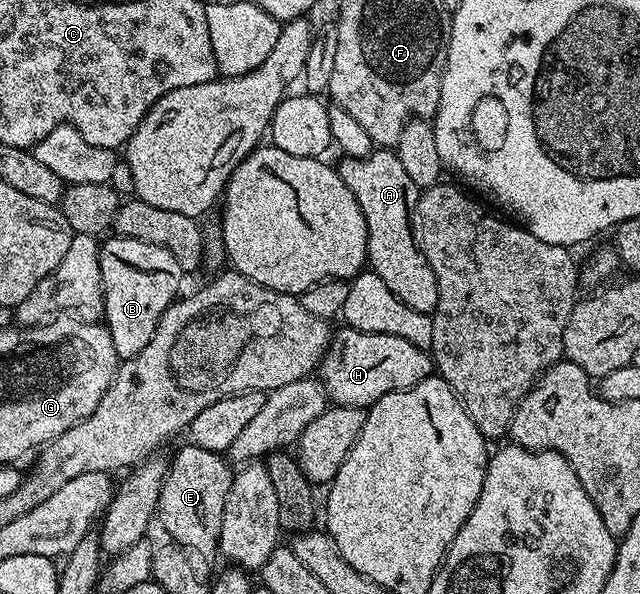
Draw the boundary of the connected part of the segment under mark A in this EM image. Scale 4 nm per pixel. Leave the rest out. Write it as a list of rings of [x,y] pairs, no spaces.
[[[374,149],[367,155],[357,158],[345,157],[336,164],[337,172],[343,177],[345,184],[355,193],[359,201],[359,209],[363,209],[363,221],[367,221],[367,249],[369,250],[368,266],[379,277],[383,277],[383,285],[403,301],[403,305],[411,305],[424,315],[432,315],[439,301],[439,289],[435,281],[435,273],[421,251],[421,245],[413,234],[413,211],[417,207],[419,188],[411,177],[407,177],[402,163],[396,153],[389,149]]]

